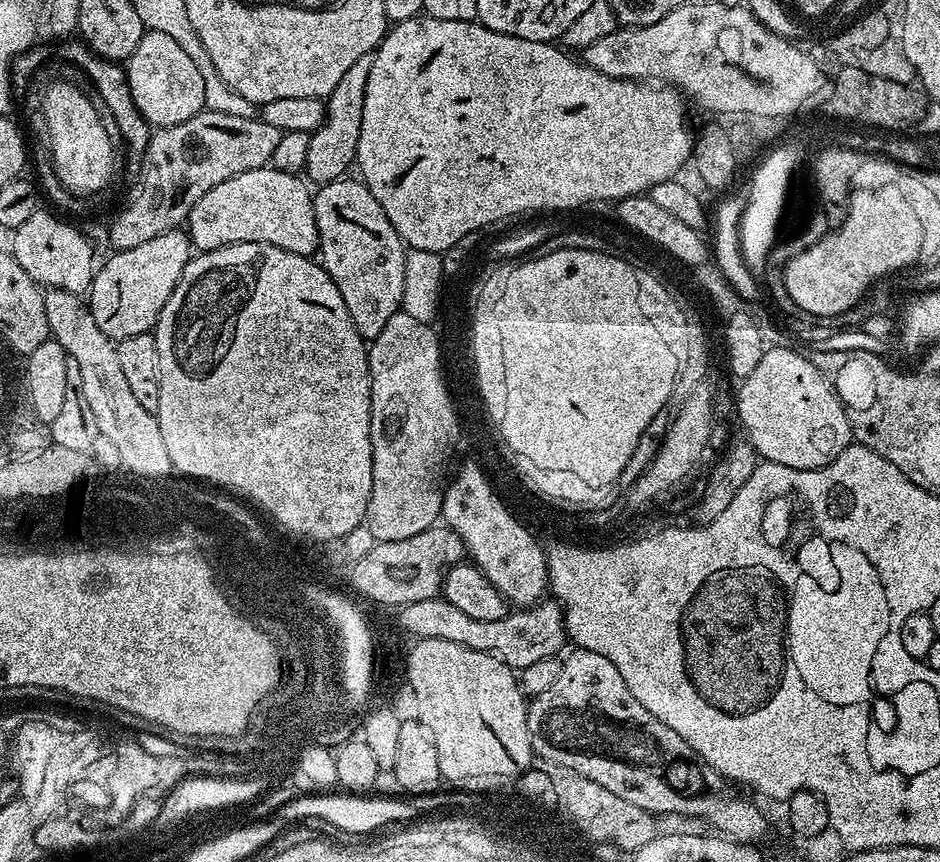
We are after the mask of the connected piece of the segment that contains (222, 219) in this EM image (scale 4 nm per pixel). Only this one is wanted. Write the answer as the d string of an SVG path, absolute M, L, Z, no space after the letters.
M271 166L246 170L246 174L234 174L234 178L218 182L218 186L202 194L190 210L186 235L191 247L202 253L227 244L258 242L311 257L319 249L320 239L312 205L313 193L310 188L308 192L307 187L309 185L299 175L286 174Z

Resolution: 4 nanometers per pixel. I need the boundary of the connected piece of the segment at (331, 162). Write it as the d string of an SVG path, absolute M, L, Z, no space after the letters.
M371 55L358 58L346 74L342 74L338 86L326 98L324 105L324 121L317 132L309 135L310 148L306 150L306 164L303 175L313 185L329 184L331 180L339 180L344 172L356 163L358 150L358 134L362 130L362 102L366 102L366 78L370 78Z

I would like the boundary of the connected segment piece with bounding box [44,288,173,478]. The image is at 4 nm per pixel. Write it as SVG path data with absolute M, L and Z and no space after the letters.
M49 288L44 292L46 322L51 339L56 340L62 350L74 362L82 374L82 394L90 414L94 414L96 431L101 436L110 438L111 444L119 451L121 469L133 472L136 476L167 477L173 471L170 454L166 454L166 442L162 442L162 430L153 413L142 410L134 398L126 378L118 363L116 344L94 322L92 309L77 293Z

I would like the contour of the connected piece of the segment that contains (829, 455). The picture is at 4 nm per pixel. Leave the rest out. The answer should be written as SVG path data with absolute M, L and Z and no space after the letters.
M769 347L762 354L762 362L758 362L753 372L743 377L739 384L734 396L734 412L737 417L740 415L743 435L752 443L761 461L802 470L822 468L835 462L838 454L842 454L853 443L848 409L836 395L832 381L816 369L807 355L803 356L792 348Z

